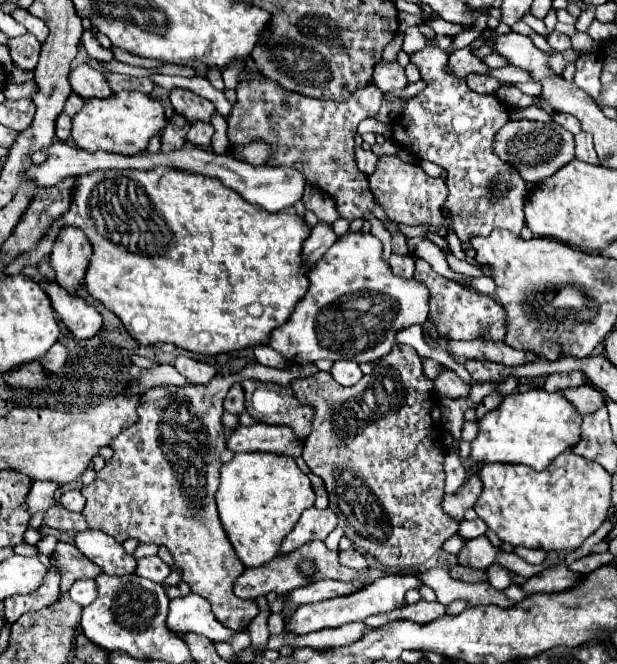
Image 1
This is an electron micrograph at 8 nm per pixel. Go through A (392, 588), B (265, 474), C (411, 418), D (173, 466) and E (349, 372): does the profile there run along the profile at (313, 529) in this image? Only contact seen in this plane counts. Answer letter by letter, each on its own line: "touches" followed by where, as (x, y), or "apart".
A: apart
B: touches (294, 525)
C: touches (334, 514)
D: apart
E: apart

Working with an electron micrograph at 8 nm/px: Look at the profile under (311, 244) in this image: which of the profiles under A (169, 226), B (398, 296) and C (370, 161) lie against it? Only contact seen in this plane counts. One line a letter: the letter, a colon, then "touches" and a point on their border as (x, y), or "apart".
A: touches (302, 249)
B: touches (324, 253)
C: apart

